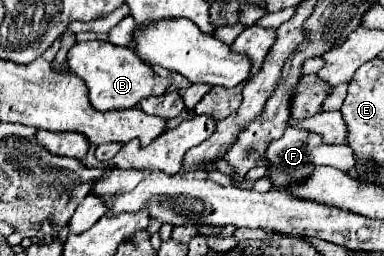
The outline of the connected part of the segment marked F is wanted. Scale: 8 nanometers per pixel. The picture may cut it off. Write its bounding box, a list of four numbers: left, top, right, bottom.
[265,127,355,187]

